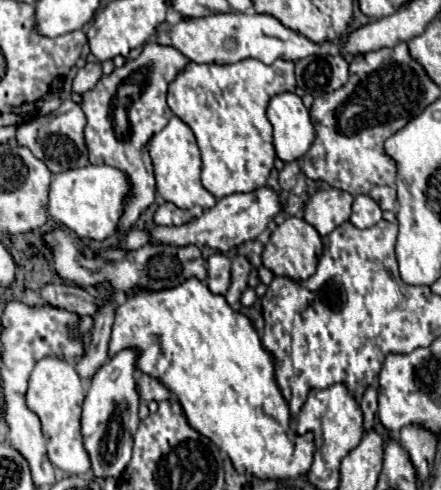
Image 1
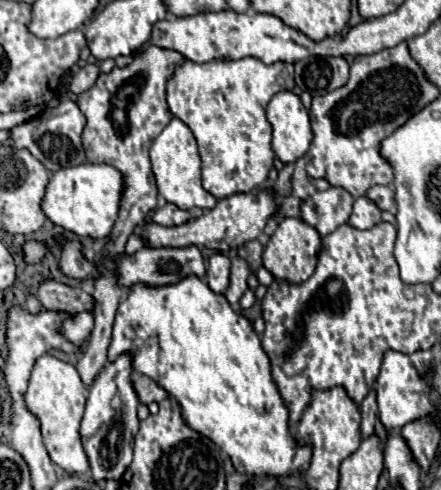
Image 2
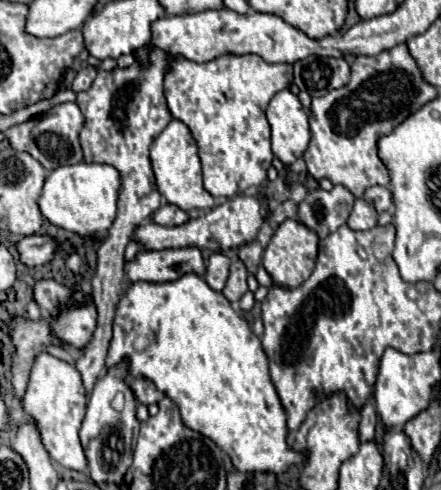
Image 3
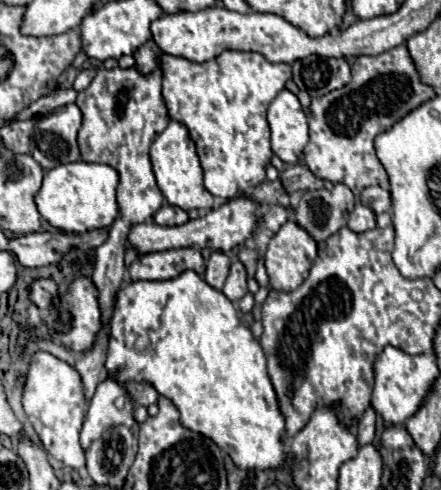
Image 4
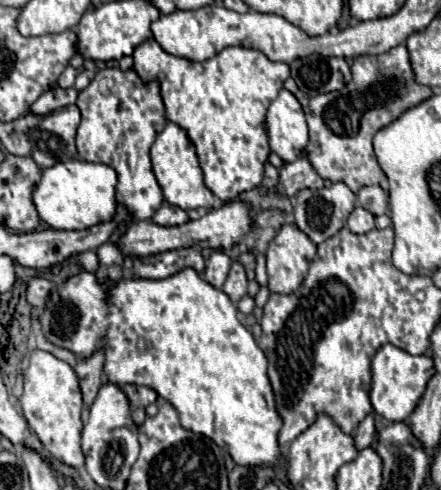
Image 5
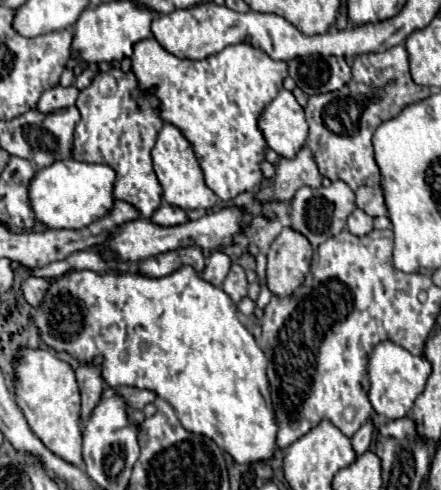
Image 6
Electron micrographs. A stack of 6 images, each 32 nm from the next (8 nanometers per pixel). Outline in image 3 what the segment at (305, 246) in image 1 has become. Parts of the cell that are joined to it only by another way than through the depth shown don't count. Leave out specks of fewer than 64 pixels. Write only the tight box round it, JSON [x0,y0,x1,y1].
[262,218,318,288]

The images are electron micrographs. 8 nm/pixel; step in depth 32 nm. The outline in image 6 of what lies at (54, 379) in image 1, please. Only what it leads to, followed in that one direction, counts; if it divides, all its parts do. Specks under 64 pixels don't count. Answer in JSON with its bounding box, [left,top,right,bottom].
[14,348,82,466]

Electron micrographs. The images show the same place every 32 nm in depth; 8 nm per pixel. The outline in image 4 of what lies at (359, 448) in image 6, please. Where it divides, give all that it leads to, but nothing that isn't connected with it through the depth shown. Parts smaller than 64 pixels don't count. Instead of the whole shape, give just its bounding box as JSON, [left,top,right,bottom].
[356,406,376,446]

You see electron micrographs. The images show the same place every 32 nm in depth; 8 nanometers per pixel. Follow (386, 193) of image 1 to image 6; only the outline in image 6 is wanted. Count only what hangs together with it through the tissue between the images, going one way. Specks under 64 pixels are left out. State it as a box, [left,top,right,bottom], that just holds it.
[356,186,388,218]

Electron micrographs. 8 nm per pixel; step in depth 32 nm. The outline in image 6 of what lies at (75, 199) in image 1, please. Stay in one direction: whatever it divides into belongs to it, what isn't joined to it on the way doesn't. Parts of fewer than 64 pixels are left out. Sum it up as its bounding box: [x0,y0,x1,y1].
[28,158,116,230]

